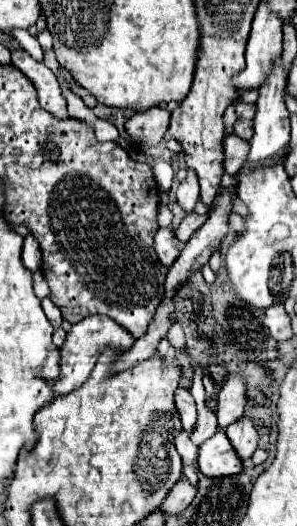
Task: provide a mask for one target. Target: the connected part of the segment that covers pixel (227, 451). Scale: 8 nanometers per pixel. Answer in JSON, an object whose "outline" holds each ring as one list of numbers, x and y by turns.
{"outline":[[218,430,212,438,200,444,198,470,204,476,232,476,242,472,242,462,238,460,224,430]]}

